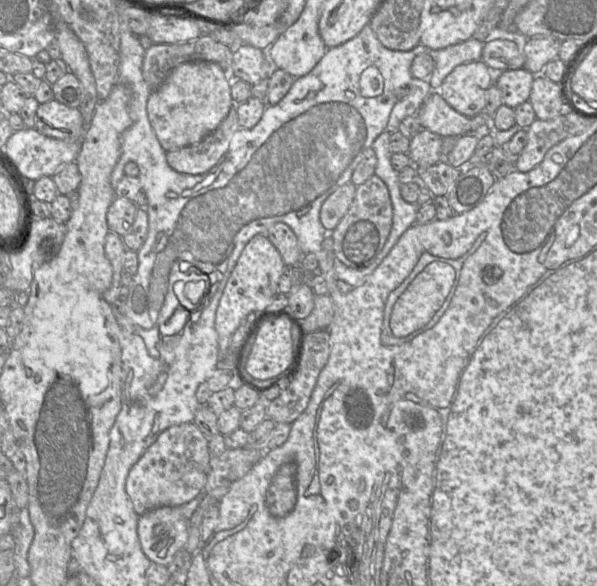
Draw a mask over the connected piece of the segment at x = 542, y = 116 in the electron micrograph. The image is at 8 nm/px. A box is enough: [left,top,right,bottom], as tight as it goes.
[528,74,567,120]

